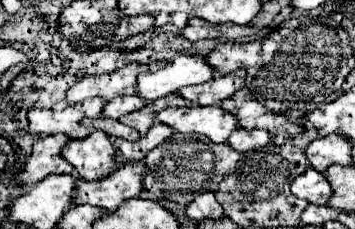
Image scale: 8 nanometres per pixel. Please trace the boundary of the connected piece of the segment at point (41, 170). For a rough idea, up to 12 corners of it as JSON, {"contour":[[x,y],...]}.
{"contour":[[64,135],[40,137],[22,183],[36,183],[52,173],[72,173],[74,167],[60,155],[70,139]]}

